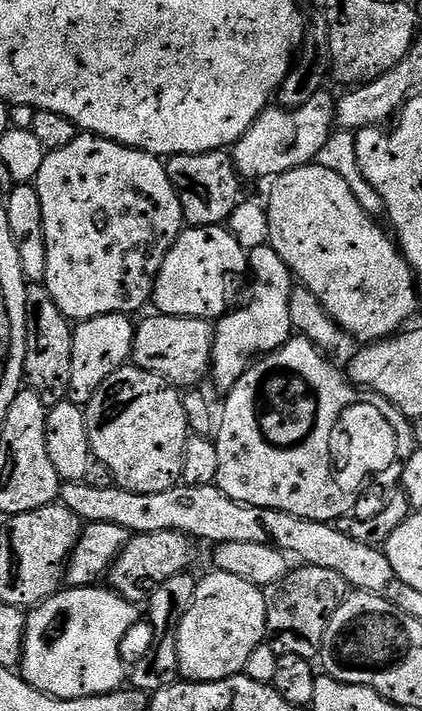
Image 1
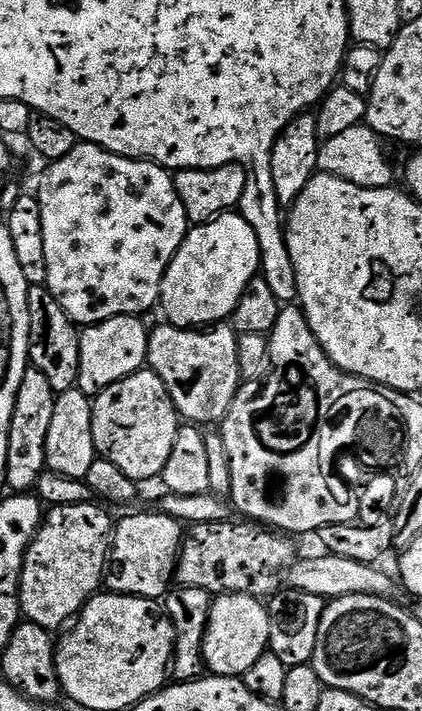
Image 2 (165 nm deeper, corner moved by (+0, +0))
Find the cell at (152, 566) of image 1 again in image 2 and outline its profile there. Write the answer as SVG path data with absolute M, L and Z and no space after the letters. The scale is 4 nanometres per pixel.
M248 522L232 523L191 525L180 545L175 579L185 588L206 590L213 597L232 592L257 598L275 596L281 591L282 577L298 559L295 546L288 541L291 539Z

